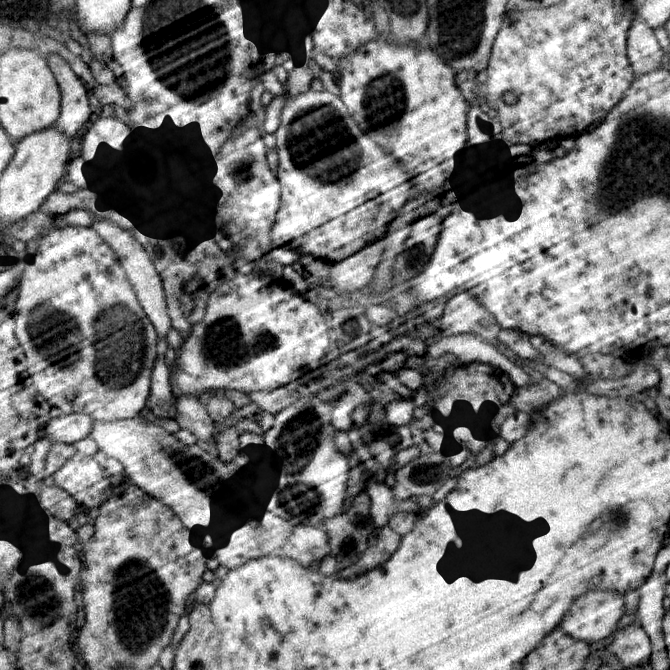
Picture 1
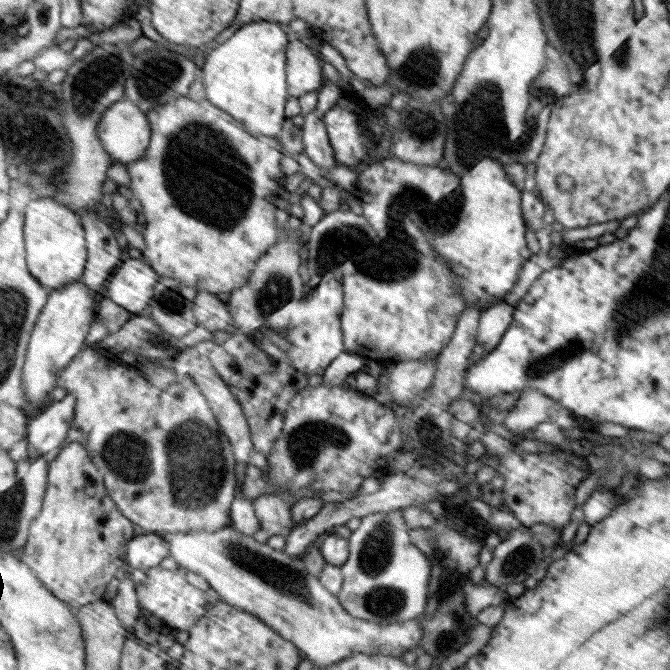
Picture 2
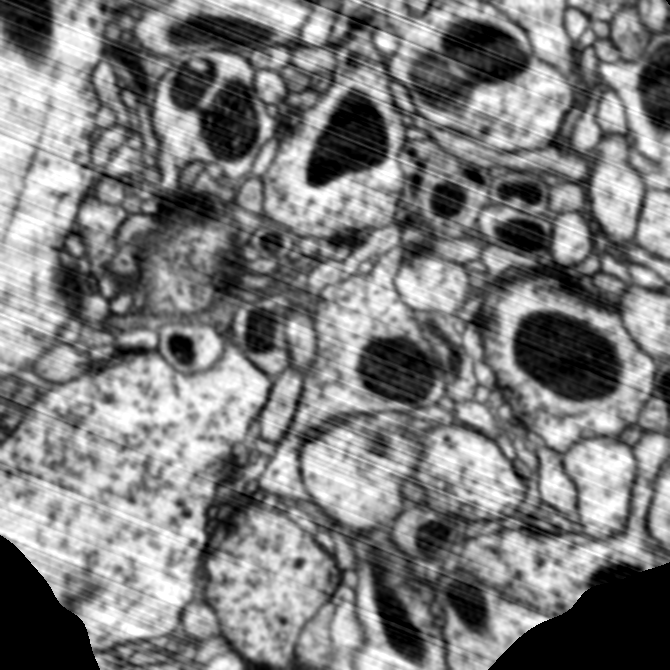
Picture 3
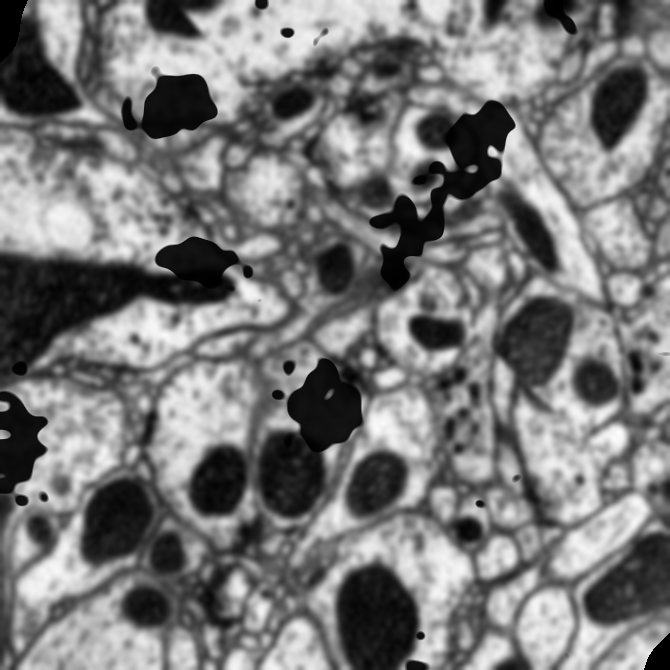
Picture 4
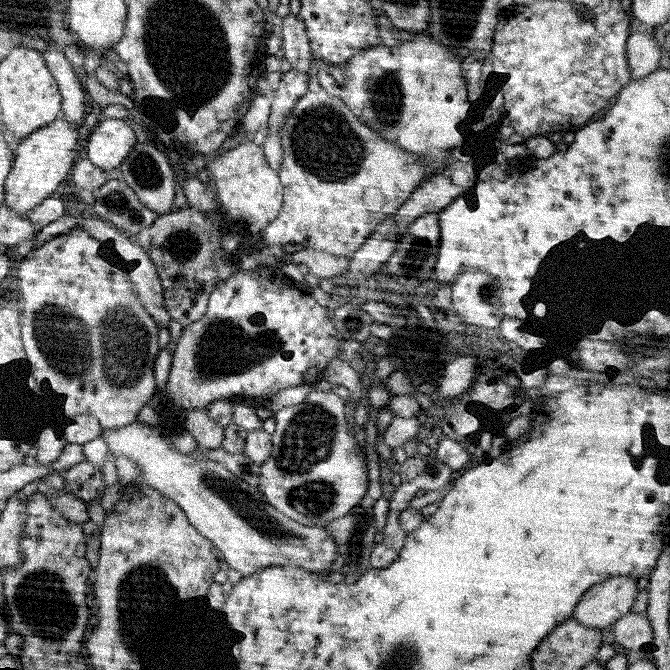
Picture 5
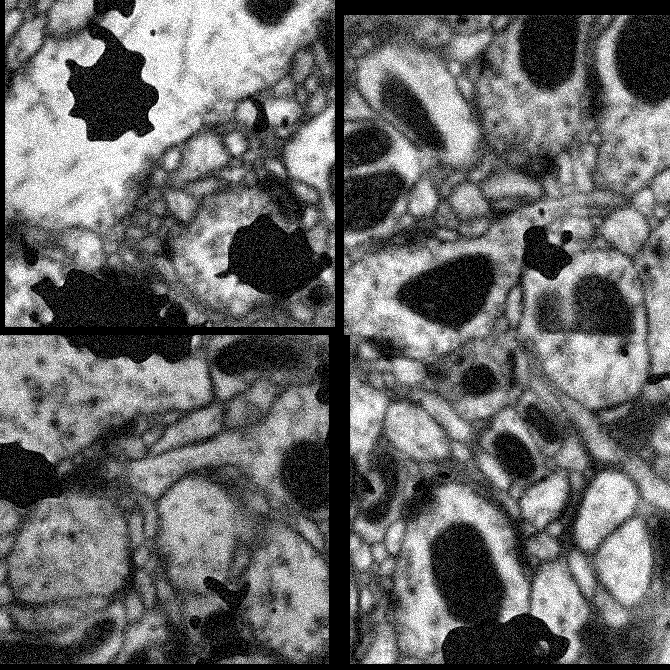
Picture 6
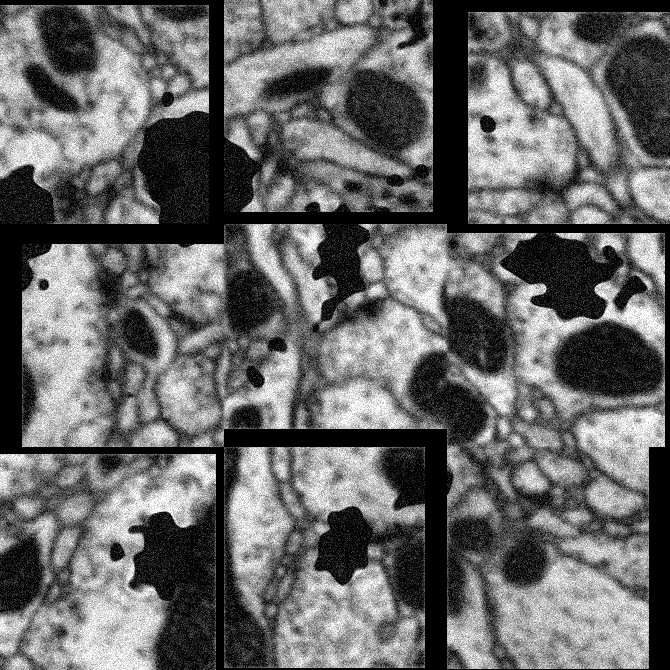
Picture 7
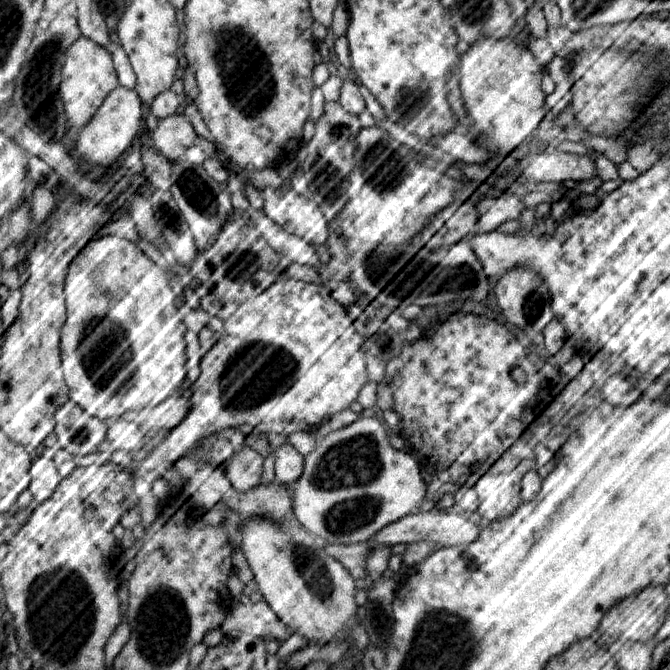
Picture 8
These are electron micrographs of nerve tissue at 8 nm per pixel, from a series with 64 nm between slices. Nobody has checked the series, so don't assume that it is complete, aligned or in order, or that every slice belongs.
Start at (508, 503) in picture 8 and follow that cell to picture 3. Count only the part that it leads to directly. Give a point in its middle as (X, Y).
(96, 223)

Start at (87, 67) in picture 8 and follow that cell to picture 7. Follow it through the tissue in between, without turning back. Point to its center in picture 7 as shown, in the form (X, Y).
(668, 196)

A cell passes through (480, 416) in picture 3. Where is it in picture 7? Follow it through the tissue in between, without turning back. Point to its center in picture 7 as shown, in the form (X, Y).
(563, 470)

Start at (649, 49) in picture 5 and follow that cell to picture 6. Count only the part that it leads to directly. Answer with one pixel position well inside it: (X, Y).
(1, 516)

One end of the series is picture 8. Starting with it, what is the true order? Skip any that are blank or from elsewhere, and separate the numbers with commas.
8, 6, 3, 5, 1, 2, 4, 7

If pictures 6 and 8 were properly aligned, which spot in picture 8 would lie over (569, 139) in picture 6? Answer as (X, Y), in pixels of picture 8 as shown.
(141, 526)

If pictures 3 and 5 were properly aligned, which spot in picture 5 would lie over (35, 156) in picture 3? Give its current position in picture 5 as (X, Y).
(487, 535)

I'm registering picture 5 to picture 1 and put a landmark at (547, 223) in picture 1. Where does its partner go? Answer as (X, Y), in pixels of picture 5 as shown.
(549, 217)

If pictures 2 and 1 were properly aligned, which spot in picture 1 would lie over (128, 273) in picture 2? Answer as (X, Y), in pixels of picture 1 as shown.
(98, 132)

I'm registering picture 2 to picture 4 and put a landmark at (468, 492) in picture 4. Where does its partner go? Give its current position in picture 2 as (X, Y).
(186, 332)

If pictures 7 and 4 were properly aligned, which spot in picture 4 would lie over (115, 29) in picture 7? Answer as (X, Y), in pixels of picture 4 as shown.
(572, 58)

